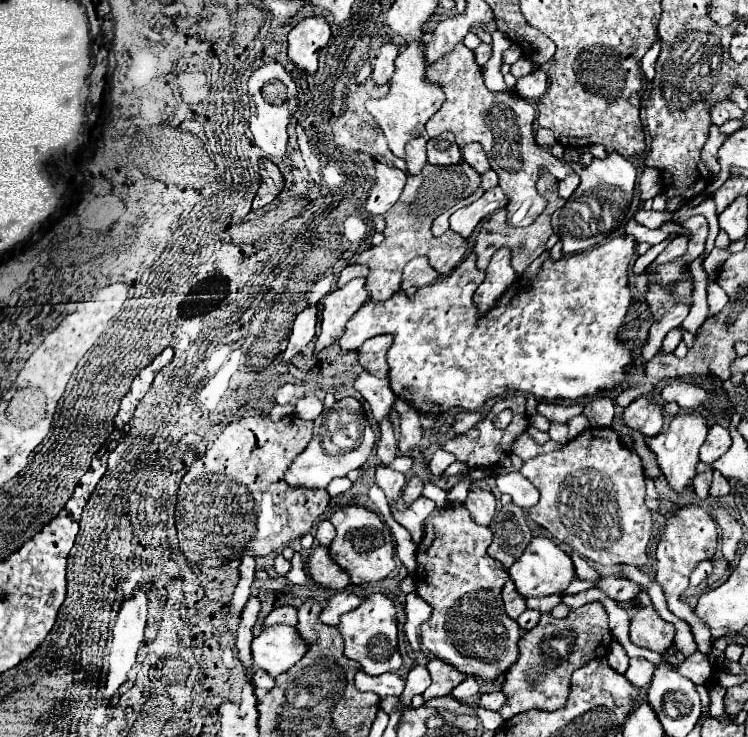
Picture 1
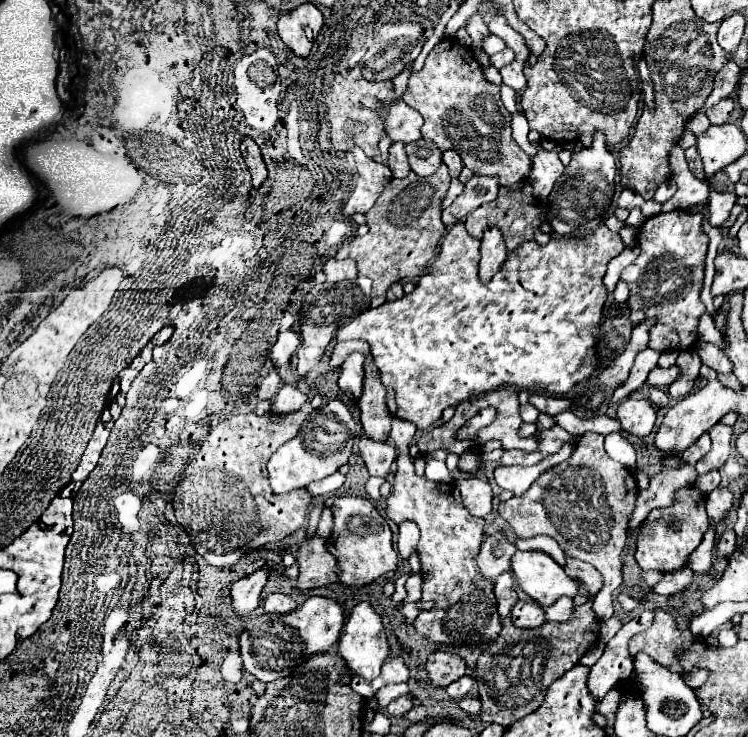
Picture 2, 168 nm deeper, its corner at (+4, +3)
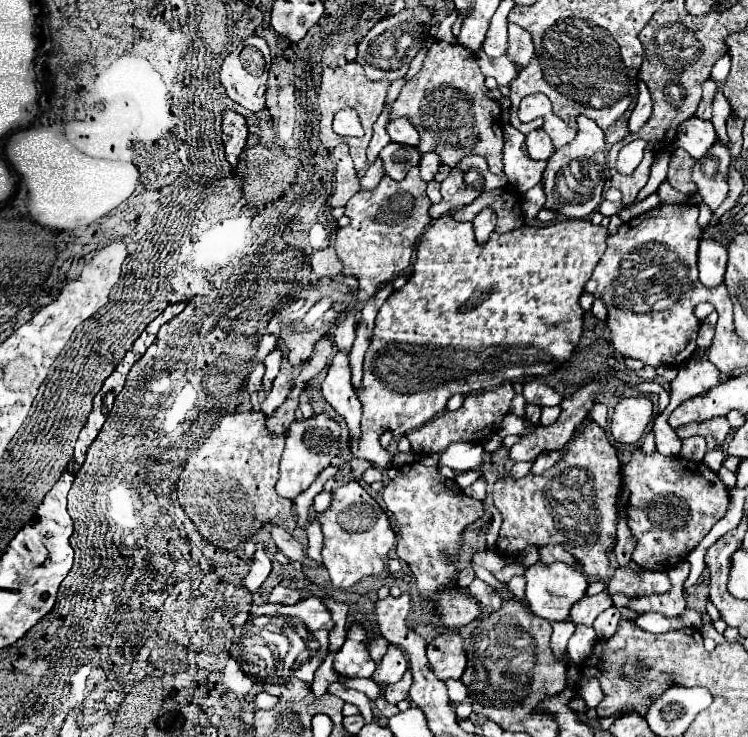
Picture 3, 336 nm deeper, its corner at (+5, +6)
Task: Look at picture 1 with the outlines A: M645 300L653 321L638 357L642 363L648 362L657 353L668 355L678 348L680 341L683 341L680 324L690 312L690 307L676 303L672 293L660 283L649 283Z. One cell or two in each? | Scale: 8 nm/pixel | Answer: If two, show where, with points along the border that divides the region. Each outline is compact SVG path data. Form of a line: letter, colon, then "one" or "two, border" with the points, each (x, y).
A: two, border (679, 327), (670, 329), (665, 334), (661, 346), (657, 350), (658, 352)

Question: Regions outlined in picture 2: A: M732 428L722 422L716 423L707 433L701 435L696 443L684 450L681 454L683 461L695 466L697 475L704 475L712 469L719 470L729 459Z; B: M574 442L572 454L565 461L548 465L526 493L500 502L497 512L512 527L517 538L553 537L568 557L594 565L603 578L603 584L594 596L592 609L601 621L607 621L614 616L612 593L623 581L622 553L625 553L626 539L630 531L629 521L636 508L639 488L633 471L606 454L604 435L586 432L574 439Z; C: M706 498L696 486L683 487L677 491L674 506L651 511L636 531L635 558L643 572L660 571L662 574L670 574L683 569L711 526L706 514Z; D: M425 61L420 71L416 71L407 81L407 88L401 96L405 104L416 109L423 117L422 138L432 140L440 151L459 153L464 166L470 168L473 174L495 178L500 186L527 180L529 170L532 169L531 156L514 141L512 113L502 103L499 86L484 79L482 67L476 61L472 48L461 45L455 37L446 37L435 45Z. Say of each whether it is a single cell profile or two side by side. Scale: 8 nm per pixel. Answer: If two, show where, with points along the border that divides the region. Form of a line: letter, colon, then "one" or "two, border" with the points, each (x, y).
A: two, border (707, 433), (710, 440), (710, 448), (695, 465)
B: one
C: one
D: one

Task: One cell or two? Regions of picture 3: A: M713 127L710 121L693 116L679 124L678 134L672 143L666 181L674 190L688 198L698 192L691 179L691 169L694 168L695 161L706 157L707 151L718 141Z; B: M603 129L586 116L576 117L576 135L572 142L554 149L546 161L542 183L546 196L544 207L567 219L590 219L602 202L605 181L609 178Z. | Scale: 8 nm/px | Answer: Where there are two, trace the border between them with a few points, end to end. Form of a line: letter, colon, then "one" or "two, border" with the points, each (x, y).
A: two, border (672, 148), (680, 147), (696, 160)
B: one

